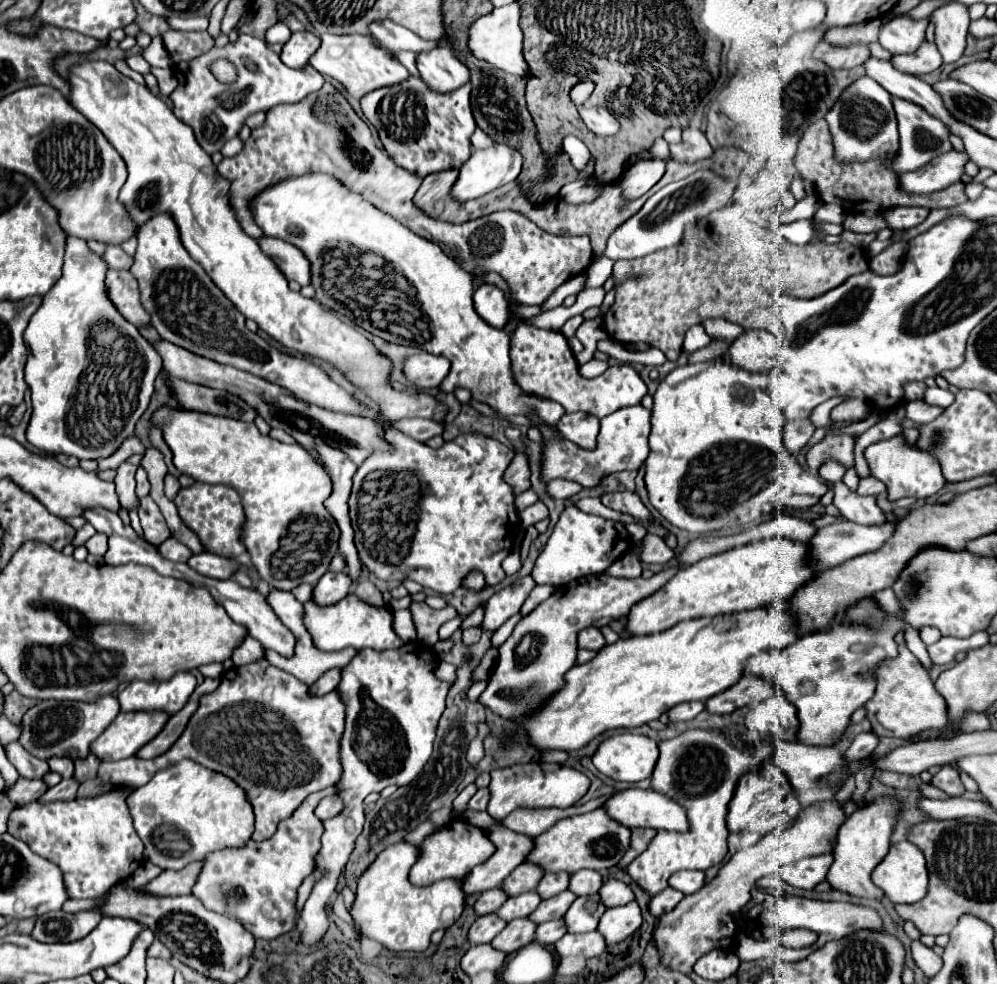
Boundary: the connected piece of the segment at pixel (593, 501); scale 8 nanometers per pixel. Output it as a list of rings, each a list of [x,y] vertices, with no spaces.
[[[585,497],[585,499],[579,499],[575,501],[575,505],[585,511],[585,513],[591,513],[591,515],[601,515],[601,517],[607,517],[607,519],[613,519],[613,521],[623,521],[623,523],[635,523],[633,517],[629,515],[621,515],[609,507],[605,507],[597,497]]]

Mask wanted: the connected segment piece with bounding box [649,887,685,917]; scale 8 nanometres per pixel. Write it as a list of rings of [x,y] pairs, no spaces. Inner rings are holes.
[[[665,889],[665,891],[661,891],[657,897],[653,897],[651,899],[651,903],[649,903],[649,909],[651,909],[651,913],[655,915],[655,917],[659,917],[659,915],[663,915],[663,913],[667,913],[667,911],[671,911],[681,899],[683,899],[685,895],[681,893],[681,891],[677,891],[677,889]]]

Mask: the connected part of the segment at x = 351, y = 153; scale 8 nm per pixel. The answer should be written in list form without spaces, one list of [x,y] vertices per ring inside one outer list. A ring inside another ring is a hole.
[[[329,81],[299,103],[271,107],[265,123],[253,129],[251,137],[245,141],[243,151],[223,159],[217,171],[231,181],[231,205],[243,231],[255,239],[261,239],[263,231],[253,219],[253,207],[250,206],[253,195],[279,183],[279,179],[321,171],[337,177],[343,185],[347,183],[351,191],[363,195],[377,209],[391,215],[419,237],[439,243],[465,271],[475,273],[477,269],[483,269],[499,273],[509,285],[511,299],[519,305],[543,305],[559,285],[581,275],[593,259],[587,235],[551,235],[515,211],[497,211],[463,225],[443,223],[425,215],[411,201],[421,185],[421,177],[405,171],[385,153],[377,133],[353,111],[349,101]]]

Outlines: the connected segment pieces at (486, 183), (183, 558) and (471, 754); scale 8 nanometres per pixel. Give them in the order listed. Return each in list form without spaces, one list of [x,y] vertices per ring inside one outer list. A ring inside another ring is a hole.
[[[493,143],[487,149],[475,149],[461,167],[461,175],[453,185],[451,195],[457,201],[477,199],[509,181],[515,181],[521,173],[521,163],[521,153],[505,143]]]
[[[171,536],[161,545],[158,546],[158,551],[163,557],[171,561],[179,563],[187,562],[192,556],[192,551],[181,542],[178,542],[176,538]]]
[[[473,740],[471,741],[471,743],[469,743],[469,747],[467,748],[467,753],[465,753],[465,757],[467,761],[472,766],[474,766],[482,759],[483,752],[483,740]]]

